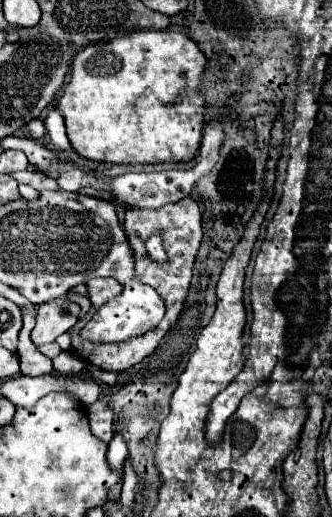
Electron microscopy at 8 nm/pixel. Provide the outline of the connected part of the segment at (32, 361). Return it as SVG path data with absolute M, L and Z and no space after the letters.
M23 309L23 327L19 333L19 347L17 347L17 357L21 363L21 373L23 375L45 375L53 371L51 359L39 353L39 349L31 341L31 331L35 327L35 313L29 309Z

